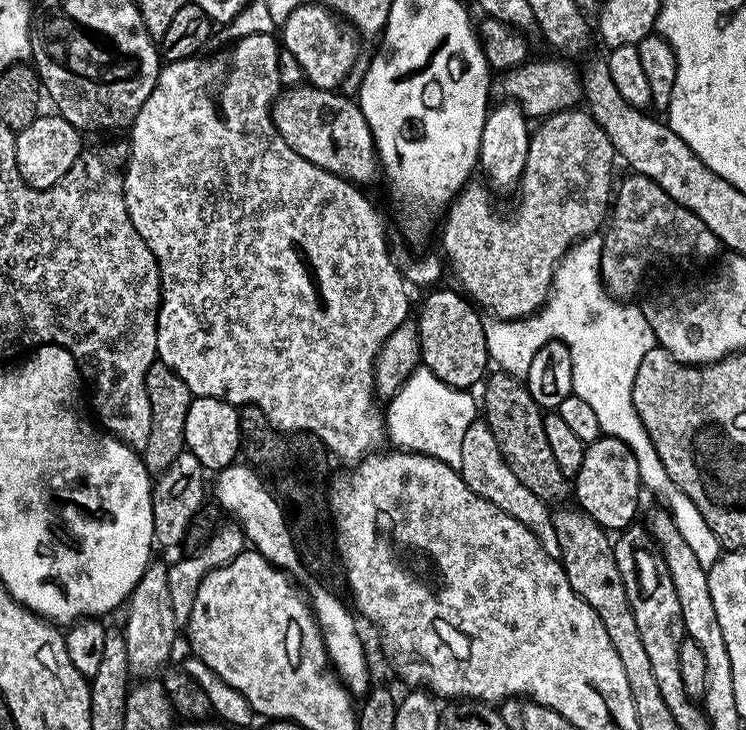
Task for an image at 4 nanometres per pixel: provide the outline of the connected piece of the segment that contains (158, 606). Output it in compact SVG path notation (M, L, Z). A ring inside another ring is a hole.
M149 563L138 586L134 586L132 595L126 601L128 617L125 618L124 624L122 623L122 631L126 638L128 667L133 673L156 674L156 671L159 673L169 663L167 660L171 658L172 647L176 644L178 625L174 610L170 606L169 565L156 563Z

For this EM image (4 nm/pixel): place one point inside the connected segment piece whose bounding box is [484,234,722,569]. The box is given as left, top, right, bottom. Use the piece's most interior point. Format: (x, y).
(607, 338)

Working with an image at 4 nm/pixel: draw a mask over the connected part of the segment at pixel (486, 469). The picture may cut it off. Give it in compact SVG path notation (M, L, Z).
M483 419L475 420L462 438L462 466L458 471L466 482L466 486L470 486L470 490L474 490L474 494L494 502L494 506L498 506L498 510L502 510L506 514L510 514L510 518L522 522L522 526L526 526L532 531L534 538L538 538L538 542L546 550L546 554L559 557L558 534L554 534L554 522L549 505L540 500L538 494L530 494L530 490L526 490L526 486L522 486L522 482L518 482L518 478L514 478L514 470L510 470L510 466L506 466L498 442L494 438L490 426L484 423Z

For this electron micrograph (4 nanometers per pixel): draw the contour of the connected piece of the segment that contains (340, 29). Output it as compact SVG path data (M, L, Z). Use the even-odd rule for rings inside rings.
M305 2L292 11L290 18L282 21L282 28L282 47L294 54L304 71L304 80L313 88L339 89L357 67L356 55L360 52L361 41L348 21L331 8L323 8L319 2Z

